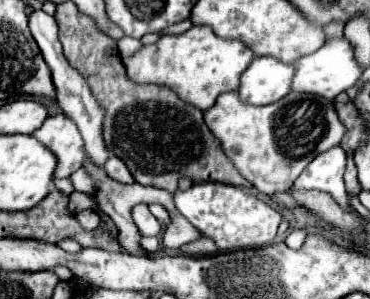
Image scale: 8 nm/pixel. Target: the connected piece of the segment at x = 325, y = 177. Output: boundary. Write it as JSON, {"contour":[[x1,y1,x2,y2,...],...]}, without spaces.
{"contour":[[334,146,322,154,318,154,298,176,294,182,296,188,308,190,308,188,318,188,324,192,330,192,344,208,354,210,348,204,346,198,346,186,344,186,344,170,346,170,346,152,342,146]]}

